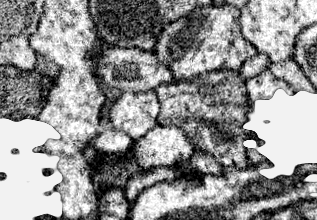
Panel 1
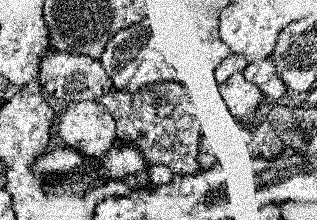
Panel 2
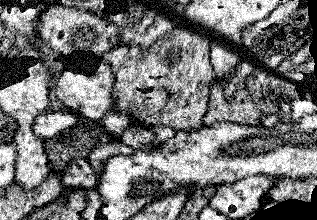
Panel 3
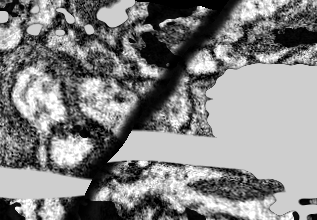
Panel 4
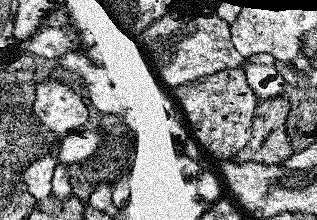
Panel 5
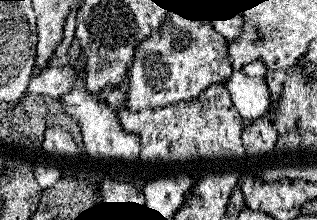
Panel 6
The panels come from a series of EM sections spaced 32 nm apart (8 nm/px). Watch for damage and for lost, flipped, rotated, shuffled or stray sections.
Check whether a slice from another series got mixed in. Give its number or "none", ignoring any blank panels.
none

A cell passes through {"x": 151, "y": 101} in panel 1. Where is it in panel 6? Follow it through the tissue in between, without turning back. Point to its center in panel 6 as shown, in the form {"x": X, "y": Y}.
{"x": 103, "y": 139}

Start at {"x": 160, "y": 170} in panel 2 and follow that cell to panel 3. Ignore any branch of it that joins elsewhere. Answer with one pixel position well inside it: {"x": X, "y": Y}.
{"x": 163, "y": 133}

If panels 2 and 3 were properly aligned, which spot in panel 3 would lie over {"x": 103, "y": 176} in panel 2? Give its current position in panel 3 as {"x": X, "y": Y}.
{"x": 102, "y": 135}

